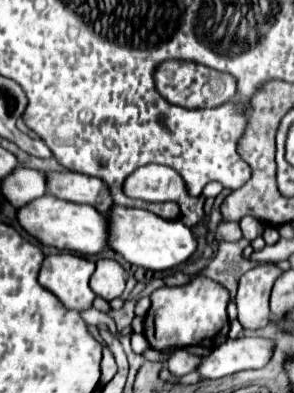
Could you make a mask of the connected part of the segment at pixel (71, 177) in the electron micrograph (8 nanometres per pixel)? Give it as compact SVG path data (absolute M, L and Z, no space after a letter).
M74 171L46 173L46 193L72 203L92 205L100 213L108 213L108 209L112 207L110 193L100 179Z

